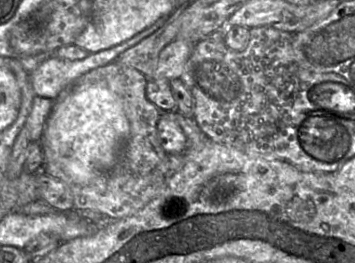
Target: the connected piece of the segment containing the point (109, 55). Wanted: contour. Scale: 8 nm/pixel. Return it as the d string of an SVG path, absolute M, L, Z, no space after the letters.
M128 39L109 49L89 53L81 60L70 61L49 56L29 74L34 93L55 101L61 91L79 77L114 62L123 52L135 45L137 45L137 40Z

